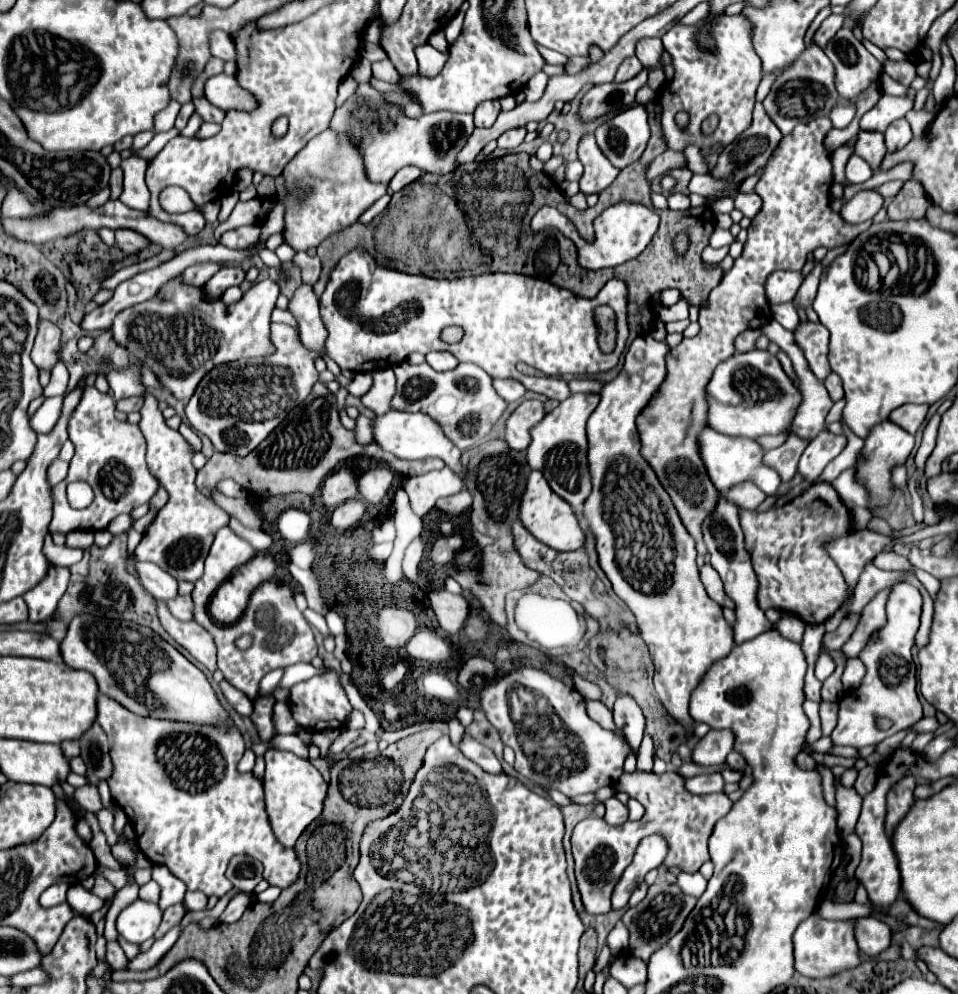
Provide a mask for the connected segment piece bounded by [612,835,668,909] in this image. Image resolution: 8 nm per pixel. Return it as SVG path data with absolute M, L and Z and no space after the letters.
M658 835L644 837L640 841L634 861L628 865L628 869L622 873L614 895L612 895L612 909L624 909L628 905L628 899L632 891L644 881L644 875L664 863L664 857L668 855L668 841Z

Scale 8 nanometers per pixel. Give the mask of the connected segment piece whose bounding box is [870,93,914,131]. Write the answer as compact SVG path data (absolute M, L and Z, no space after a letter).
M910 93L906 99L884 95L884 115L876 115L876 127L870 127L870 131L886 131L892 121L904 117L912 109L912 97L914 93Z

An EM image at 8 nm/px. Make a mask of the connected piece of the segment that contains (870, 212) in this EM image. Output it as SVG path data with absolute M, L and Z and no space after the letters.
M862 190L841 209L840 214L848 223L862 223L872 219L884 203L884 197L878 191Z

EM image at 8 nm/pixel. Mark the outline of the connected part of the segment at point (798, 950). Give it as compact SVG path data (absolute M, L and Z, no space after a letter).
M810 915L806 921L802 921L794 933L794 959L796 959L796 971L810 977L832 977L844 969L854 969L862 963L858 955L856 935L854 935L854 919L846 921L830 921L822 919L818 915Z

